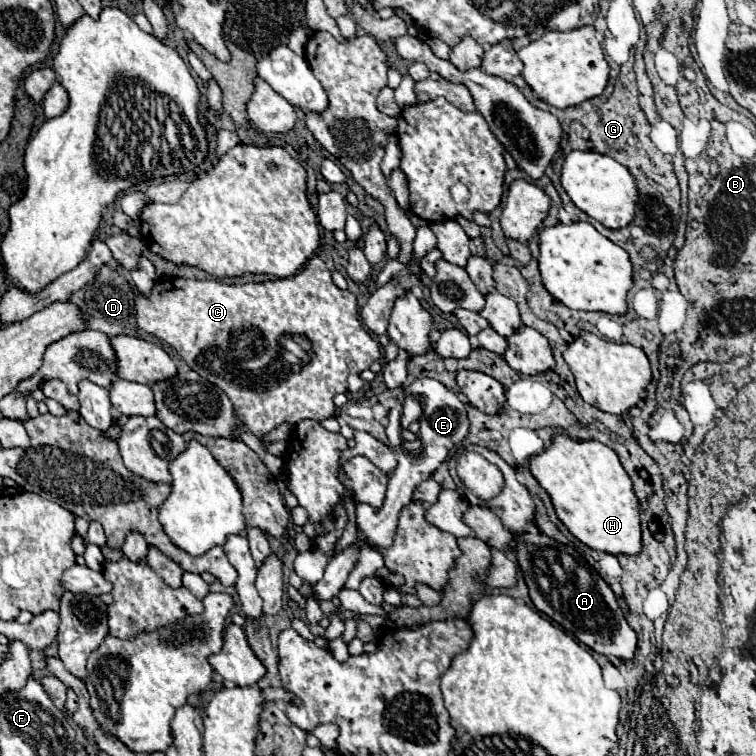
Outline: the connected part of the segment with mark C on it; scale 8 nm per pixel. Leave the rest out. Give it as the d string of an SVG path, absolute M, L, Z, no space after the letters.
M314 256L306 262L304 270L300 270L296 276L290 278L280 278L280 280L266 280L266 282L248 282L248 284L226 284L220 280L196 280L196 278L158 278L150 290L150 294L142 294L136 290L136 298L134 298L134 310L136 310L136 322L138 328L142 328L144 332L164 340L166 344L170 344L172 348L178 350L180 358L194 370L198 372L202 378L210 380L212 384L216 384L220 390L224 390L228 394L228 398L234 404L234 414L238 416L238 420L242 422L242 426L246 426L252 434L256 434L258 438L266 436L270 430L274 430L276 426L280 426L282 422L288 424L298 424L300 420L312 418L312 420L324 420L334 416L334 394L338 392L346 392L346 378L352 372L362 372L366 370L372 362L376 362L380 358L380 344L378 340L362 326L360 316L358 316L358 300L352 292L348 290L340 290L334 286L332 278L330 278L330 270L324 264L324 260L320 256Z

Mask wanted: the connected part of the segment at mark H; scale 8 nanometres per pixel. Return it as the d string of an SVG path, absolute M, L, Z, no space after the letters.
M556 434L550 446L530 458L530 472L538 480L552 500L552 506L562 524L586 546L608 554L638 554L642 548L642 532L638 518L638 500L632 490L632 482L622 468L616 452L596 440L574 440L566 434Z

